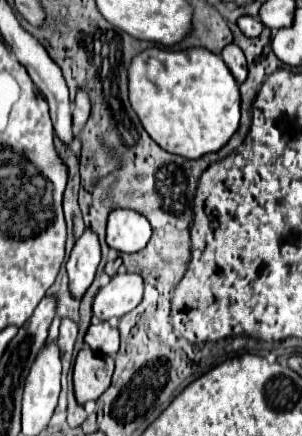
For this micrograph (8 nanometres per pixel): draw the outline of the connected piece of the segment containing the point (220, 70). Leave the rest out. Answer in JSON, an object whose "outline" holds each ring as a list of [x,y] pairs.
{"outline":[[[147,48],[135,56],[129,68],[129,100],[147,134],[163,150],[193,160],[221,150],[239,126],[239,84],[225,66],[223,58],[205,48],[191,48],[183,52]]]}

